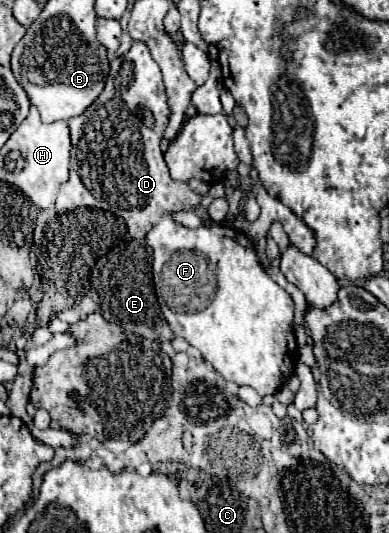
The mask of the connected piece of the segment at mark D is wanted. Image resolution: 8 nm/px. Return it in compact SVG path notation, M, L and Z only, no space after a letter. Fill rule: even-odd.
M134 42L130 52L112 60L108 82L98 100L82 116L68 122L72 134L70 178L60 188L56 212L78 206L110 210L124 218L130 236L146 236L164 212L198 206L202 196L192 192L186 182L176 182L168 174L160 150L168 116L160 68L152 60L148 46Z

